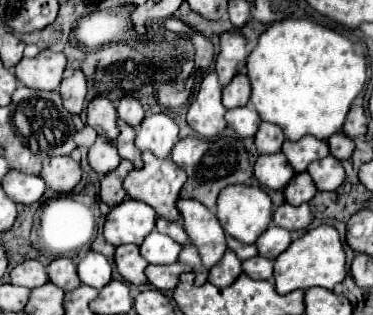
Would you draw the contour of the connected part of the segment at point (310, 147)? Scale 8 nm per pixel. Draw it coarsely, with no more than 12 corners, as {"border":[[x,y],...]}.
{"border":[[313,135],[285,141],[281,151],[295,173],[329,155]]}

